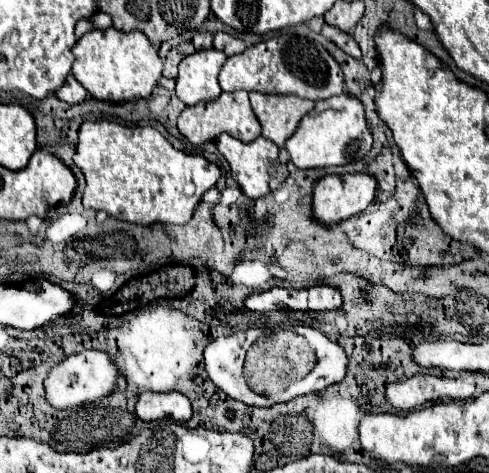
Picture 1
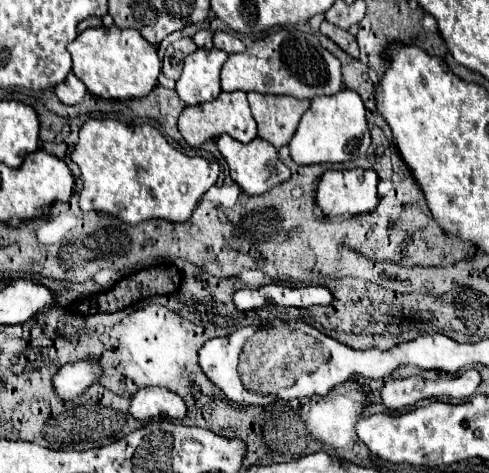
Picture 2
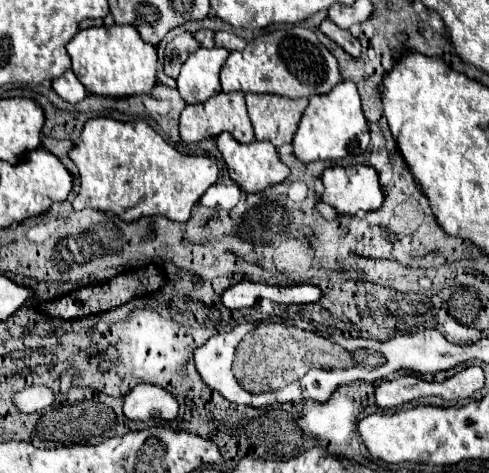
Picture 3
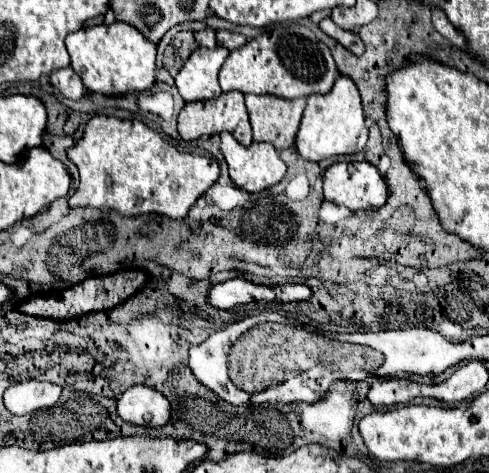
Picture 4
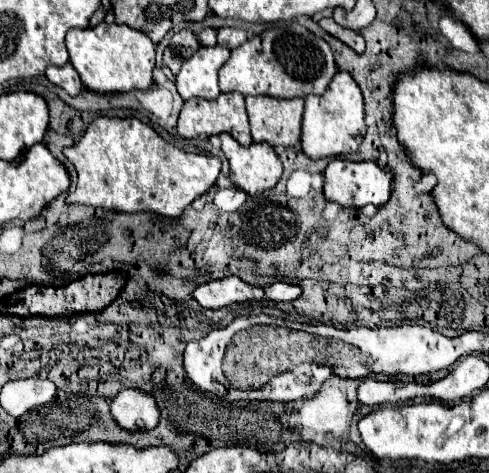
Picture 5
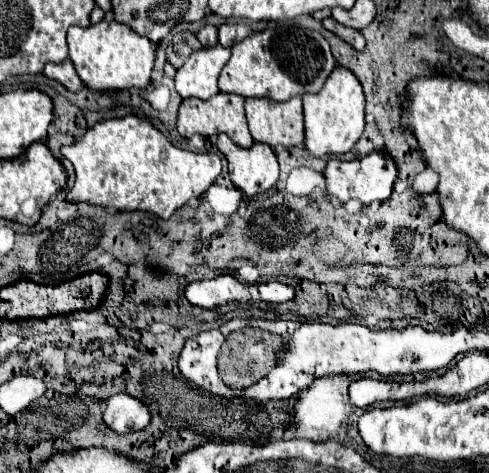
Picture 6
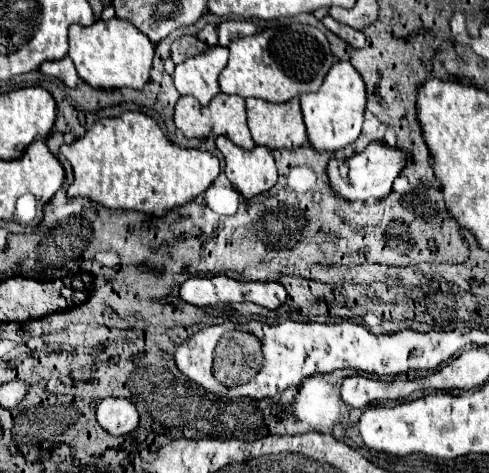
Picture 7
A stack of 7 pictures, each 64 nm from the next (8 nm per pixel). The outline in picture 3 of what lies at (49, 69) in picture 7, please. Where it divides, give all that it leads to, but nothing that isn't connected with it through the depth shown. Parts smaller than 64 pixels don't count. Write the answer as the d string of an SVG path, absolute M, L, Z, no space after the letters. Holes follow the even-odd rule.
M68 70L68 72L64 72L64 76L56 78L56 80L52 82L52 88L56 90L56 94L58 94L62 100L66 100L66 102L70 102L70 104L76 104L76 102L80 102L80 100L86 96L84 84L76 78L76 74L74 74L72 70Z

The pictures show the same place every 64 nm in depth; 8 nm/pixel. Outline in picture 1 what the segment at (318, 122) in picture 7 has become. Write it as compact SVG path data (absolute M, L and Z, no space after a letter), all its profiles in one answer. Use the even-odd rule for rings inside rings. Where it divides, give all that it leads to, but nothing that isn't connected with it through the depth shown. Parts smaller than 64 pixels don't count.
M344 94L316 102L314 110L302 118L300 126L286 140L284 148L288 150L292 164L302 170L344 166L364 158L372 148L372 134L366 124L360 100L356 100L350 94Z

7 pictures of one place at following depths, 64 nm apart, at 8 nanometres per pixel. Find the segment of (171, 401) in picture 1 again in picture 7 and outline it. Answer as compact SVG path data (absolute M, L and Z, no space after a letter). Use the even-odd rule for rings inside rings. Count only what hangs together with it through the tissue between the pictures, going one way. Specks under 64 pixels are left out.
M104 398L96 406L96 420L106 432L124 436L140 426L140 412L126 398Z

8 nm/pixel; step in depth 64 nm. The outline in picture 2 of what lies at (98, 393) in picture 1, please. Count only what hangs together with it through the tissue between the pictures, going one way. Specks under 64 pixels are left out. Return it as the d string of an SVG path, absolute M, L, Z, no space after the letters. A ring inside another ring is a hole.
M86 358L64 364L52 378L54 392L58 400L74 400L90 390L94 384L100 384L104 370L100 370L100 358Z

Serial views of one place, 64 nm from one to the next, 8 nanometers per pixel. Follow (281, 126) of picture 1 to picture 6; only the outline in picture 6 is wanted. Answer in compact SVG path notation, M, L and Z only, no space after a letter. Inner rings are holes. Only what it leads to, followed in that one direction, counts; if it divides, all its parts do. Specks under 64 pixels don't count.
M296 96L288 102L274 102L268 98L246 98L246 118L254 142L268 146L302 146L302 98Z

